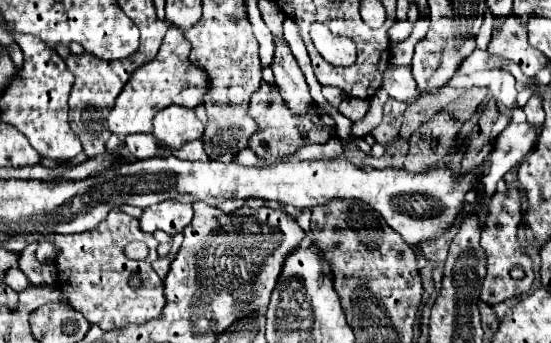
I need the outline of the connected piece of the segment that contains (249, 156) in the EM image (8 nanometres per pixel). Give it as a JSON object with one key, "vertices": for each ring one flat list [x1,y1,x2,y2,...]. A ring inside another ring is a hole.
{"vertices":[[243,150,243,152,239,152,237,156,235,156,235,162,244,166,257,166,259,164,259,158,255,156,255,152,253,150]]}

